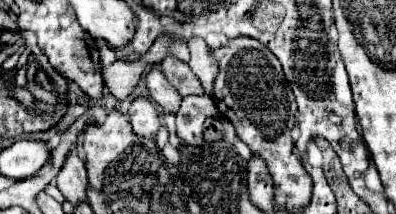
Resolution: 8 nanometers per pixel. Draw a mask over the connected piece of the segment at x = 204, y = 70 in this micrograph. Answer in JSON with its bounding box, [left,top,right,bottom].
[188,37,218,95]

